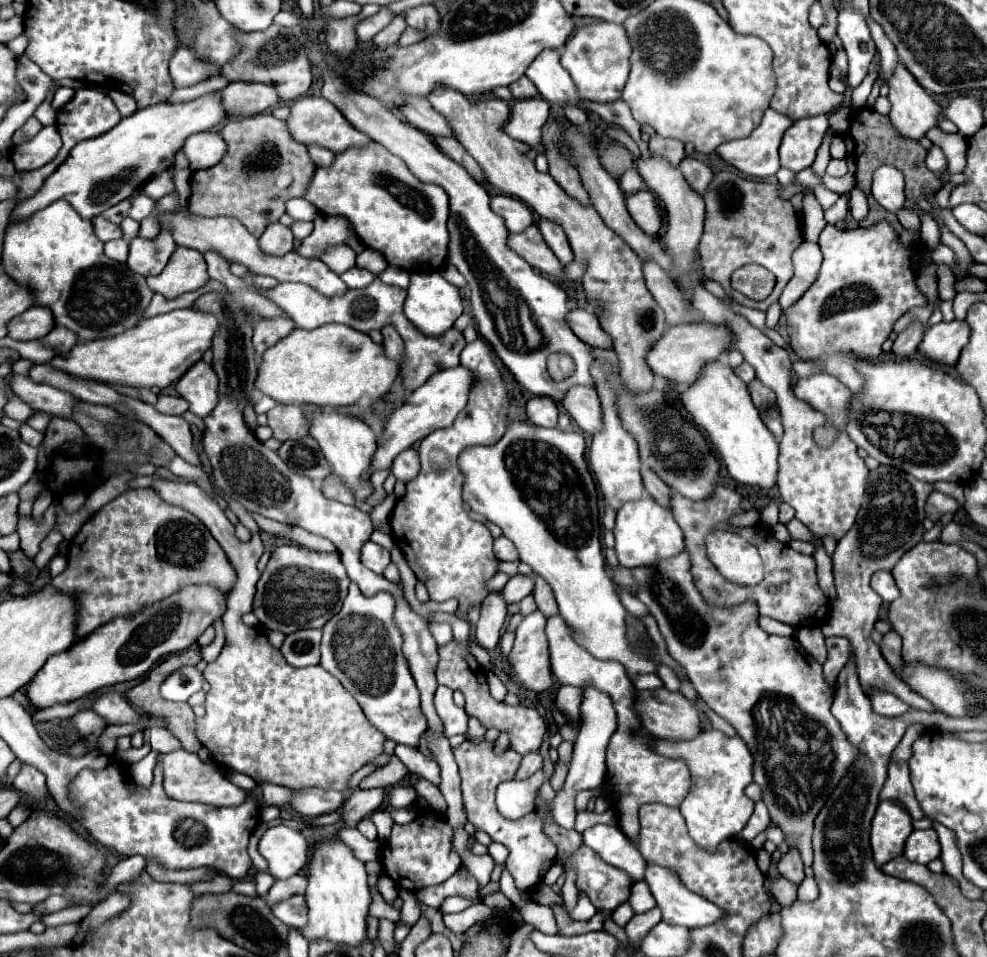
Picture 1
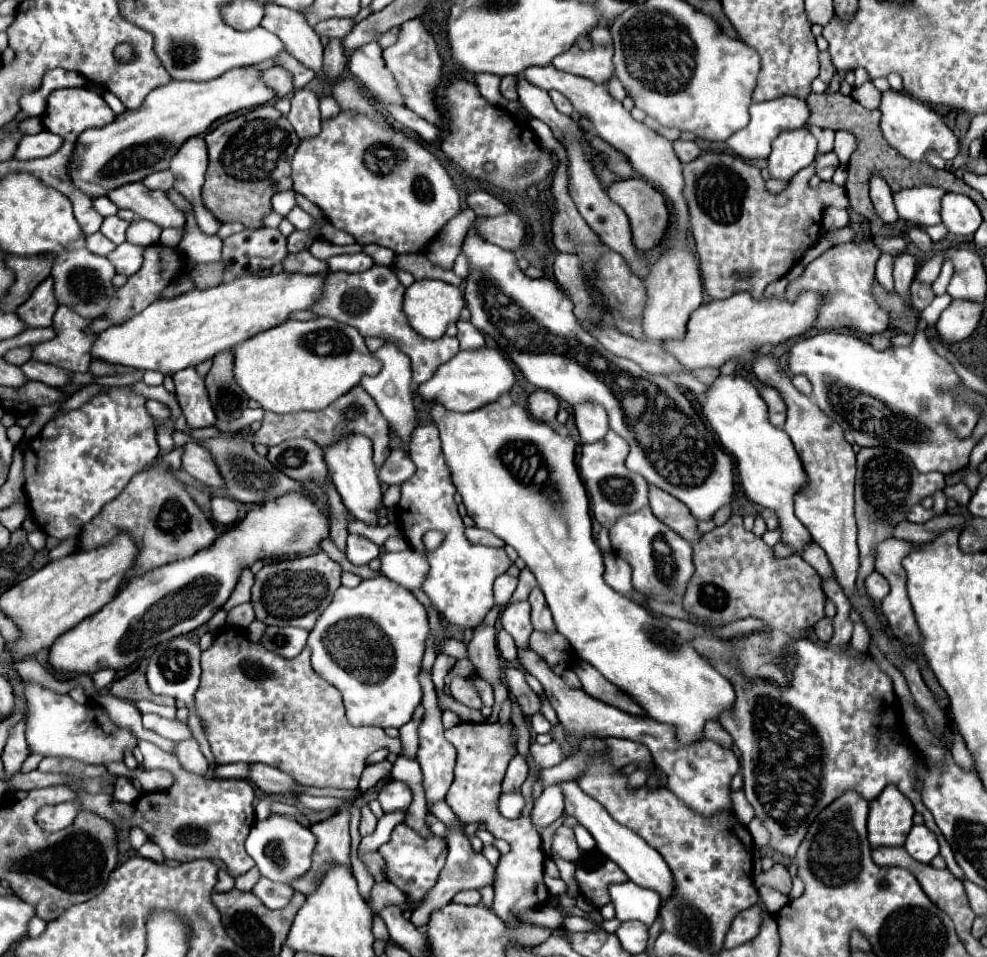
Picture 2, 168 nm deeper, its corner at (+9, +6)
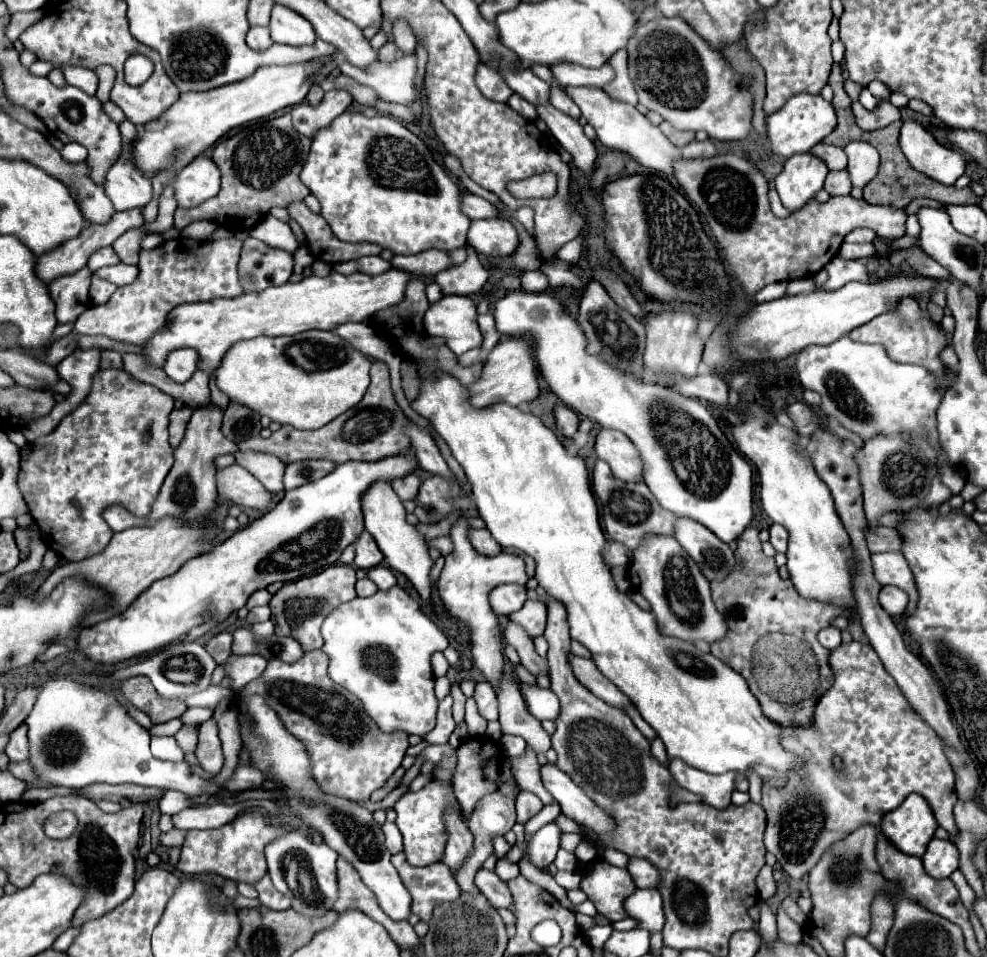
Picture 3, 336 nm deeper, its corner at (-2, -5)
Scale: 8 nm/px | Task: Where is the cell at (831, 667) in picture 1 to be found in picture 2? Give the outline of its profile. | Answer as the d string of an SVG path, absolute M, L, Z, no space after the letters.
M821 619L819 623L815 623L815 627L813 627L813 631L817 633L817 637L821 639L821 641L829 641L831 639L831 635L833 635L833 621L831 619Z

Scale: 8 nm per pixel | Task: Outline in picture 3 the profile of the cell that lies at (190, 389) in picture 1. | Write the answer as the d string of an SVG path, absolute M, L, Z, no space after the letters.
M216 406L194 410L192 420L186 428L186 436L182 444L178 446L178 450L174 452L176 462L164 480L164 486L158 494L158 500L152 506L152 512L146 518L136 518L124 506L114 504L102 512L102 518L106 520L106 524L114 532L122 532L132 526L144 526L144 524L152 526L162 516L176 516L176 518L184 518L186 522L198 522L206 514L212 514L212 510L216 508L216 496L218 496L216 492L216 470L218 468L214 466L214 460L220 454L234 454L238 450L236 442L230 442L220 432L220 424L222 424L222 412Z

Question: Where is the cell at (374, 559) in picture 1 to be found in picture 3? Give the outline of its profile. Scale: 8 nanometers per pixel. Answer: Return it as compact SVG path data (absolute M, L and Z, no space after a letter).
M362 532L362 536L356 540L354 546L356 546L356 558L354 558L356 568L370 570L370 568L382 564L384 554L378 550L376 540L368 532Z

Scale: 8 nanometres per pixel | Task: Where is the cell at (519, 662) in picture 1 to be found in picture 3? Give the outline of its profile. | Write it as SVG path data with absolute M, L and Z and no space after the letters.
M526 600L526 604L518 612L510 614L510 620L518 622L532 638L536 638L544 632L544 626L546 626L546 604Z

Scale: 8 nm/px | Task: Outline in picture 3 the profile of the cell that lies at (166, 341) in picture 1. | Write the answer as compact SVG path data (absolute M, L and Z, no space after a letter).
M390 268L386 274L338 274L308 276L300 282L286 282L284 286L266 288L264 292L248 292L238 298L216 298L208 302L182 304L168 316L168 326L158 332L148 344L142 346L142 354L154 364L162 366L166 356L178 348L194 348L200 354L200 370L214 372L224 354L236 342L256 336L294 336L306 330L334 330L346 322L364 322L380 310L396 306L406 294L412 274L400 268Z

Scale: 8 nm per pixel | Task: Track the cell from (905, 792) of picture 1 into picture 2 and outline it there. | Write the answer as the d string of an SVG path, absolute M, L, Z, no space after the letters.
M835 575L827 577L821 581L823 591L831 601L837 605L837 615L833 617L833 627L835 635L827 643L827 647L817 647L815 643L807 639L799 639L793 643L793 653L795 653L795 667L785 685L779 685L775 681L763 681L757 677L745 677L741 673L741 667L733 659L707 659L711 667L715 667L723 677L727 677L737 693L737 699L729 711L723 711L719 715L719 723L723 729L733 737L735 747L741 753L741 773L745 779L743 791L747 795L747 801L753 805L755 815L765 823L767 831L771 833L771 849L795 857L799 843L803 841L809 825L813 819L819 815L821 809L825 809L835 797L839 797L847 789L855 789L859 795L865 799L875 799L889 783L897 785L899 791L913 803L915 811L923 815L925 825L937 835L939 841L939 855L945 859L947 869L961 881L965 881L965 875L961 867L953 859L953 851L945 837L941 835L939 827L933 821L933 815L929 809L921 803L919 791L915 787L915 759L911 751L903 743L895 743L891 737L891 727L899 723L901 719L901 709L897 695L893 691L891 679L877 667L877 663L865 653L863 661L857 661L839 647L843 643L849 643L851 633L853 633L853 621L849 619L851 613L851 603L843 589L837 585Z

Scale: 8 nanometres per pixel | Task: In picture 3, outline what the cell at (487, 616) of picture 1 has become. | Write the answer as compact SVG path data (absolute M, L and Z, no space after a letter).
M502 676L498 702L500 702L500 724L504 734L524 738L528 748L532 748L536 754L544 754L546 750L550 750L552 746L550 734L546 734L540 720L528 712L520 686L512 676Z

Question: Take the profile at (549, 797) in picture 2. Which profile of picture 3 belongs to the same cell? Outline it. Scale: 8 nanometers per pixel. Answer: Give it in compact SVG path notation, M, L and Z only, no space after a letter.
M550 822L532 836L528 844L528 860L536 868L548 868L554 862L558 848L560 848L560 828L554 822Z

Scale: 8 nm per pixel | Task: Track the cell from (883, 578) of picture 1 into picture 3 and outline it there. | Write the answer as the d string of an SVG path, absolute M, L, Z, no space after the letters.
M882 586L878 602L890 616L902 616L908 606L908 594L904 590L898 590L896 586Z

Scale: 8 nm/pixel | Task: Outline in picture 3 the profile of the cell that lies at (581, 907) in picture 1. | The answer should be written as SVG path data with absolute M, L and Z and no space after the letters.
M560 848L554 864L556 864L558 870L568 870L568 872L572 872L572 870L576 870L576 856L574 856L572 852L566 852L564 848Z

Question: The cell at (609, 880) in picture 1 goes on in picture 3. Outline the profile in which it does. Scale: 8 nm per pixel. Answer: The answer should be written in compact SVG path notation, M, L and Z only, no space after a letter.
M594 860L584 868L580 890L596 904L598 914L616 922L628 918L624 898L636 890L636 884L628 870L612 866L606 860Z

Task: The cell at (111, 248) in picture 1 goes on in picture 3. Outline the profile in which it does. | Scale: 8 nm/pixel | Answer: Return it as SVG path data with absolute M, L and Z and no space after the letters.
M106 246L106 248L100 248L98 252L94 252L92 256L90 256L90 260L88 260L88 268L92 270L92 272L96 272L98 268L102 268L102 266L112 266L112 264L118 264L120 262L120 258L118 258L118 254L110 248L110 246Z

